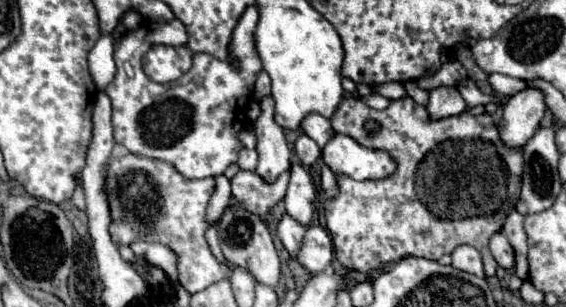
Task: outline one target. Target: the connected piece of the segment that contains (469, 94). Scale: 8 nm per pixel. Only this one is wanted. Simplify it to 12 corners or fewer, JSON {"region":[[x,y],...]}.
{"region":[[470,79],[460,85],[468,107],[486,105],[488,101],[500,103],[496,95],[482,95]]}

